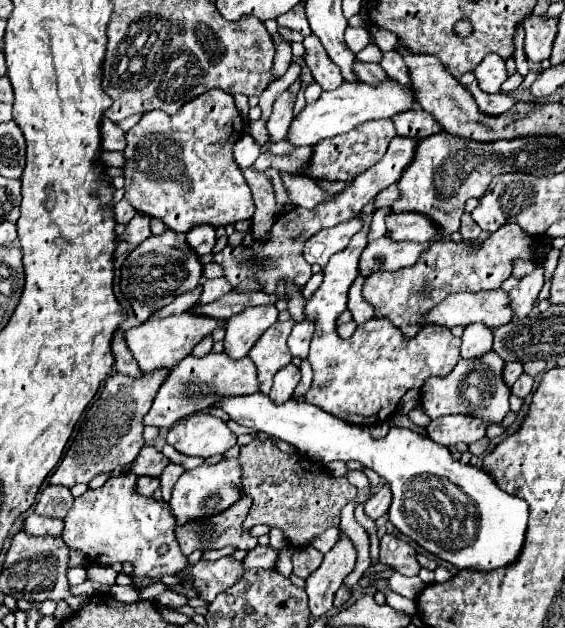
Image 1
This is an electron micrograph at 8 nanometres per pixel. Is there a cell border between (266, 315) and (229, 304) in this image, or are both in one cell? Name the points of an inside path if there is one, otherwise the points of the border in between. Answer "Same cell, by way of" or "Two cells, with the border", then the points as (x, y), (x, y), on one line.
Two cells, with the border (226, 321), (229, 318), (232, 318), (233, 316), (240, 314), (243, 310), (245, 310), (245, 308), (248, 307), (269, 304), (275, 305)

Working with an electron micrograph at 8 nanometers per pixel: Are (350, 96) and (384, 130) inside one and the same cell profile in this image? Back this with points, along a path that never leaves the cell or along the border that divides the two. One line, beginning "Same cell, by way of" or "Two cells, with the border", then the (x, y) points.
Two cells, with the border (312, 147), (320, 143), (321, 140), (345, 135), (347, 132), (353, 131), (353, 128), (365, 122), (378, 119), (392, 119)

